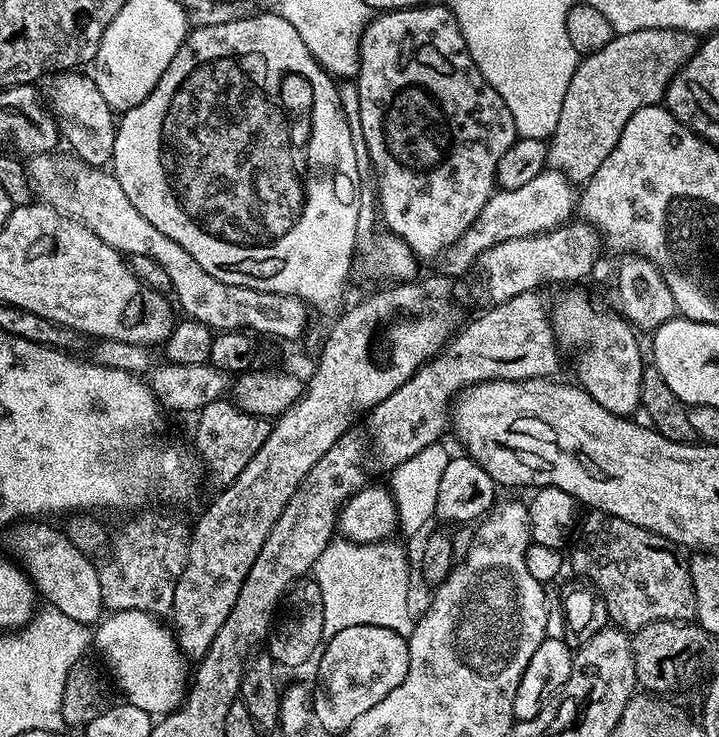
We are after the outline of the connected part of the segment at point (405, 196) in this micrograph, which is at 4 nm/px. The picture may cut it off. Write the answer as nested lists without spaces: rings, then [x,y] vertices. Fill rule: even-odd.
[[[443,3],[440,4],[432,4],[429,8],[426,6],[395,8],[392,11],[381,11],[373,15],[364,27],[364,33],[360,39],[360,72],[354,78],[361,106],[362,134],[365,135],[365,146],[368,147],[369,158],[372,160],[371,171],[380,183],[380,216],[384,219],[385,226],[388,227],[387,231],[404,243],[412,251],[412,255],[421,261],[428,260],[431,256],[438,255],[439,252],[447,253],[459,242],[462,234],[470,230],[482,206],[486,206],[486,202],[497,187],[496,171],[498,162],[502,162],[502,154],[506,154],[506,150],[510,150],[510,146],[518,138],[514,118],[510,114],[510,106],[502,102],[494,86],[484,83],[478,66],[470,58],[468,47],[462,38],[452,9]]]

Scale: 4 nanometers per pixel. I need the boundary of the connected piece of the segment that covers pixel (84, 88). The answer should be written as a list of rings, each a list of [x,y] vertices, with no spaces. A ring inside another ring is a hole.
[[[69,70],[55,73],[51,77],[48,102],[57,119],[61,137],[72,146],[71,151],[92,167],[105,167],[112,161],[116,116],[98,90],[95,79],[80,72],[83,71]]]

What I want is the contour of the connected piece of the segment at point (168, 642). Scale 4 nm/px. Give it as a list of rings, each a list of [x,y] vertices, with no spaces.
[[[113,611],[107,615],[94,630],[94,644],[96,644],[112,668],[119,686],[126,694],[127,703],[146,710],[153,716],[165,716],[176,711],[186,696],[186,676],[184,680],[184,663],[179,645],[175,640],[173,631],[167,626],[160,626],[159,619],[142,611]]]

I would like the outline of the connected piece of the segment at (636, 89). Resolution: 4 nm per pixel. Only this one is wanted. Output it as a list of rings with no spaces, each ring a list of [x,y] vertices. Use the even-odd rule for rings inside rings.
[[[643,28],[613,35],[611,42],[602,46],[602,50],[587,53],[577,63],[576,72],[570,78],[562,110],[558,114],[558,126],[548,140],[548,168],[563,172],[573,182],[587,182],[598,166],[610,158],[610,150],[618,146],[618,138],[622,138],[626,122],[630,122],[638,110],[660,104],[665,99],[674,74],[695,54],[697,47],[698,40],[693,33],[677,28]]]

